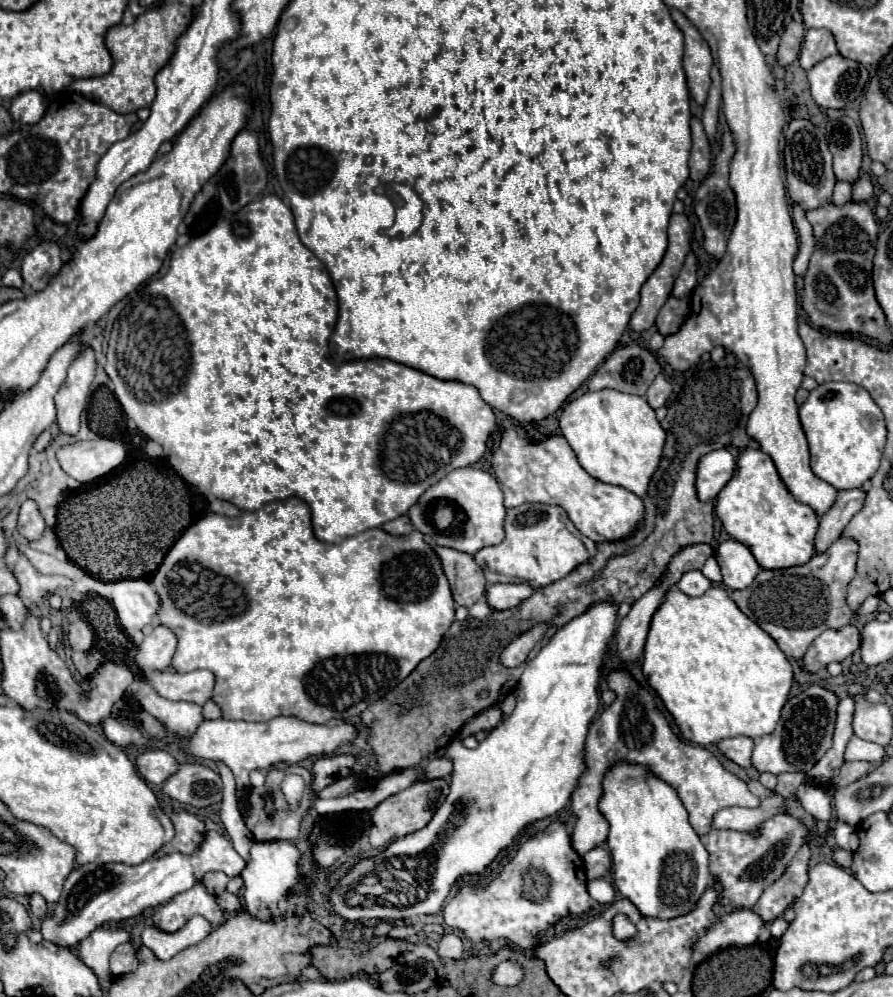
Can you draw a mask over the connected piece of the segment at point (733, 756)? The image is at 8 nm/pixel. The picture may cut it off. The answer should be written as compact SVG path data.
M732 737L732 739L722 739L718 743L720 753L744 769L748 769L752 765L750 763L752 747L754 747L754 741L750 737Z

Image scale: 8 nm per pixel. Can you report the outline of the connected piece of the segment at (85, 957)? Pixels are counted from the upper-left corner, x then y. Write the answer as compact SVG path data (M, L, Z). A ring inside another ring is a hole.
M96 929L88 939L84 939L80 943L80 949L78 949L78 955L80 959L104 981L114 981L114 975L108 967L108 959L110 959L110 953L116 949L116 945L120 943L126 943L130 939L130 935L124 931L124 929L116 929L116 931L110 931L110 929Z

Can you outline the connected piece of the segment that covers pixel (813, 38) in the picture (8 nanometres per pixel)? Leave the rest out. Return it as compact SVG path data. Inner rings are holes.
M808 29L802 49L800 49L800 65L804 69L812 69L818 61L836 55L838 49L834 45L834 37L828 29Z

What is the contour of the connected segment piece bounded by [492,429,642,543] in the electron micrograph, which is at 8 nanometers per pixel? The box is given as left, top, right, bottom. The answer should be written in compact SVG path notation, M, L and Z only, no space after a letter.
M522 429L504 431L502 443L492 455L492 467L502 483L506 509L522 503L560 505L566 509L576 529L596 543L604 539L622 541L622 537L626 537L626 533L634 533L634 525L642 521L642 499L622 487L590 477L578 463L572 447L560 435L542 443L530 443Z

